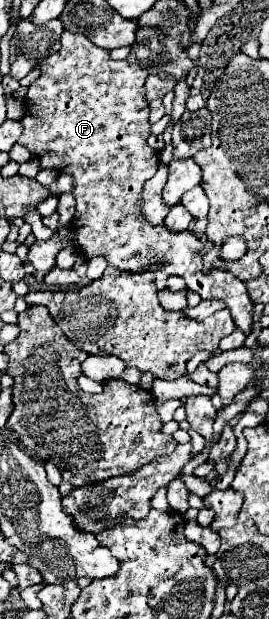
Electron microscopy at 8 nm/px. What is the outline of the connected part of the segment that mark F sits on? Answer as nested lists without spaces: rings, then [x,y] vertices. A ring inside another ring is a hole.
[[[65,31],[63,37],[61,37],[61,51],[59,53],[53,53],[51,57],[39,61],[35,67],[39,67],[41,75],[29,85],[29,91],[27,91],[27,105],[25,105],[25,117],[19,121],[23,125],[23,135],[19,137],[19,145],[23,145],[25,149],[29,149],[29,153],[33,157],[39,159],[39,169],[53,169],[53,171],[59,171],[59,173],[67,173],[73,177],[73,197],[77,201],[77,215],[73,219],[73,231],[75,231],[75,241],[77,241],[77,247],[81,249],[81,253],[87,257],[87,259],[93,259],[93,257],[105,257],[107,263],[111,267],[117,267],[121,271],[159,271],[159,269],[167,269],[167,275],[179,275],[185,279],[187,283],[187,289],[195,291],[201,295],[201,299],[223,299],[225,301],[225,307],[231,311],[233,315],[233,321],[237,325],[239,331],[243,331],[245,335],[251,335],[251,325],[253,325],[253,301],[251,297],[247,297],[247,287],[243,281],[239,281],[237,277],[233,277],[231,273],[227,271],[211,271],[209,275],[203,275],[201,273],[201,241],[193,235],[193,233],[173,233],[169,231],[165,225],[151,225],[149,221],[143,219],[141,215],[141,191],[143,191],[143,185],[147,179],[151,179],[155,175],[155,169],[159,165],[159,155],[153,147],[149,147],[147,143],[147,137],[151,135],[151,123],[149,123],[149,101],[145,99],[145,79],[149,75],[147,69],[143,69],[141,65],[137,63],[129,63],[129,61],[113,61],[109,57],[109,51],[105,49],[99,49],[95,47],[87,37],[83,35],[75,35],[71,31]]]

